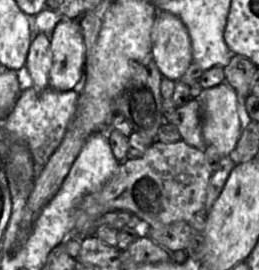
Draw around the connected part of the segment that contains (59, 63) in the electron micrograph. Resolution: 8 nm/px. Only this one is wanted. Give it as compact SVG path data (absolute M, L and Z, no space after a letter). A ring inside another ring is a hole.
M63 18L50 38L53 65L49 87L57 91L75 90L78 94L85 84L86 49L79 20Z

